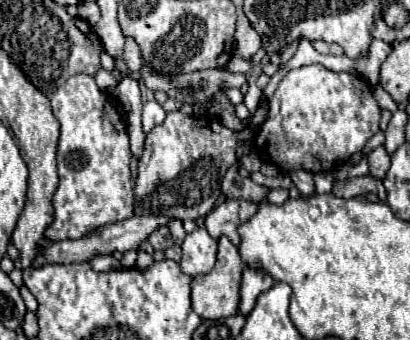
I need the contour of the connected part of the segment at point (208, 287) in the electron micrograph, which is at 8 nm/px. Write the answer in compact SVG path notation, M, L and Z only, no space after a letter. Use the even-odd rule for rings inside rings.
M219 238L219 252L217 252L217 262L211 272L199 274L191 282L191 302L193 310L201 318L227 318L235 316L239 312L239 288L241 288L241 270L243 270L243 260L235 244L231 244L229 238Z

